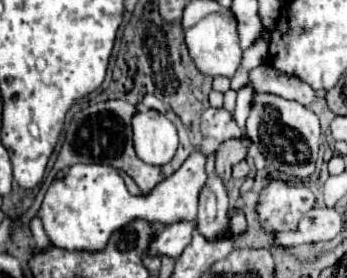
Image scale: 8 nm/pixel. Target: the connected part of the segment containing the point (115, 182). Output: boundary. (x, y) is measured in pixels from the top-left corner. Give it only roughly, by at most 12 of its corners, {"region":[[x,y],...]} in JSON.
{"region":[[206,155],[146,195],[110,165],[74,165],[38,211],[52,245],[102,251],[134,219],[194,221]]}

